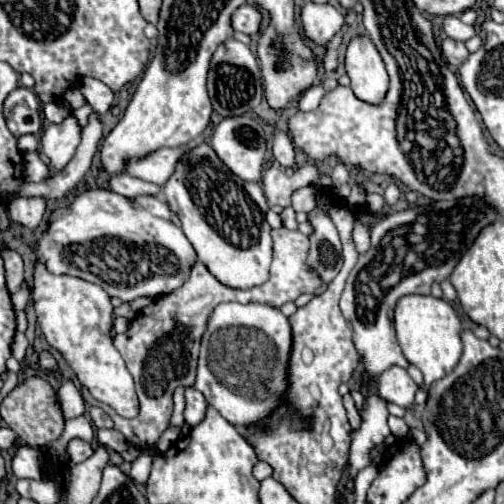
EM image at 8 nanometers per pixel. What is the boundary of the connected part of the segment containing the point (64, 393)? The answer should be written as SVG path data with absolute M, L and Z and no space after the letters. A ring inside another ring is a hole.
M66 379L62 381L60 389L58 389L58 401L60 401L60 407L62 407L62 413L66 419L72 419L72 417L78 417L84 413L84 399L80 395L80 389L74 385L72 379Z

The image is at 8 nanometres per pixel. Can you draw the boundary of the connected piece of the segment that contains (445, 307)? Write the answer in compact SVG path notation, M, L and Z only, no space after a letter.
M406 295L396 305L396 335L402 355L422 371L426 385L448 375L460 361L460 331L460 319L444 299L432 295Z

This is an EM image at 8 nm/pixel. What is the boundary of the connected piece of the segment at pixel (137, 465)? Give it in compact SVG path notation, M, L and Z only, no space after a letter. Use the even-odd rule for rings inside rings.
M140 453L140 455L134 459L130 477L132 477L138 485L144 485L144 483L148 481L150 467L152 467L152 459L154 459L154 455L148 455L148 453Z

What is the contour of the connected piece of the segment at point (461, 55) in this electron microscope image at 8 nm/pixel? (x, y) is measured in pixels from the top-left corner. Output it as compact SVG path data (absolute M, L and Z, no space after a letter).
M444 39L442 41L442 55L446 57L446 61L454 67L462 65L468 59L468 49L464 47L462 41L454 41L454 39Z

